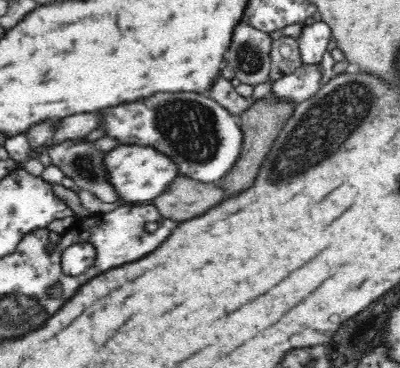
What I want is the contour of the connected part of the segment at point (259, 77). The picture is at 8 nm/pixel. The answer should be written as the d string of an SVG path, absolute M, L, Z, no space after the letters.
M240 22L226 52L226 65L232 66L241 83L264 83L271 67L270 35Z

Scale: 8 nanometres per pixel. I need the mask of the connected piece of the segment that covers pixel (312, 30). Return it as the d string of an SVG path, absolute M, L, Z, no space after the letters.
M324 22L305 24L297 38L301 64L320 64L330 44L330 37L331 30Z

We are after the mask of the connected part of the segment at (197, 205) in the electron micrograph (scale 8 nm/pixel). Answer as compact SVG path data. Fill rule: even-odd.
M174 177L170 186L154 198L154 206L164 218L190 220L206 214L210 208L224 202L224 192L215 183L202 184L188 177Z

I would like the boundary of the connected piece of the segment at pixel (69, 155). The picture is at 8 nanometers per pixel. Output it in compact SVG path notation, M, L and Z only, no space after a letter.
M67 141L60 145L50 144L42 150L50 155L52 165L64 171L65 176L73 178L76 186L90 192L104 204L120 202L103 169L106 153L96 151L92 142Z

